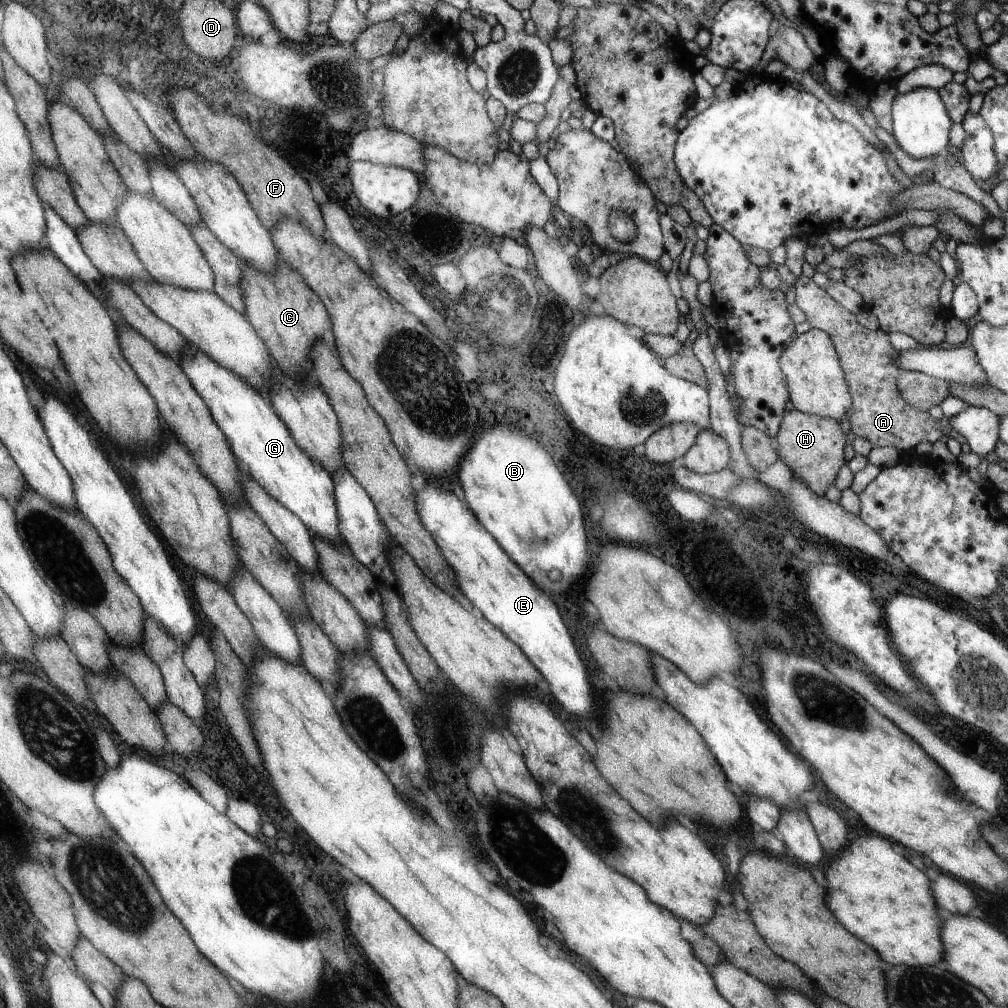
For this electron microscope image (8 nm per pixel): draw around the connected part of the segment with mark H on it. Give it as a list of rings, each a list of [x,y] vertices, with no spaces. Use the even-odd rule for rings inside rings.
[[[785,411],[782,429],[776,436],[780,458],[815,492],[822,496],[829,486],[834,485],[838,470],[844,466],[844,448],[846,434],[842,432],[836,419],[803,413],[802,411]]]

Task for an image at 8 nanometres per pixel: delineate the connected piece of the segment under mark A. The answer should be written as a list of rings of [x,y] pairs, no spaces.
[[[805,275],[795,282],[797,305],[805,312],[812,329],[824,331],[830,336],[838,358],[846,374],[852,394],[852,404],[847,416],[851,430],[857,437],[867,438],[874,447],[894,447],[905,454],[914,453],[920,442],[936,442],[944,439],[944,428],[928,411],[908,404],[897,387],[901,366],[895,361],[896,348],[890,343],[886,331],[878,328],[867,329],[862,326],[856,315],[842,307],[828,292],[821,290]]]

